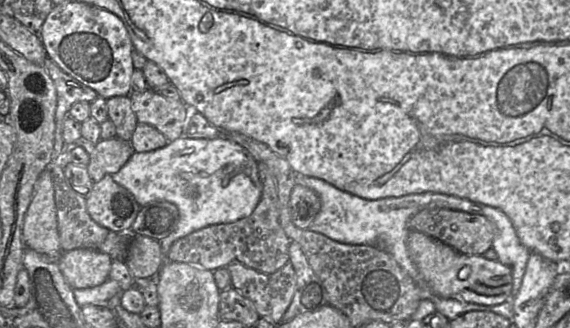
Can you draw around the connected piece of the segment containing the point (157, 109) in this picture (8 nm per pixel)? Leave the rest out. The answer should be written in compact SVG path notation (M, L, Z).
M150 88L140 93L131 92L129 96L139 123L153 126L169 142L184 135L192 110L182 100L169 99Z

